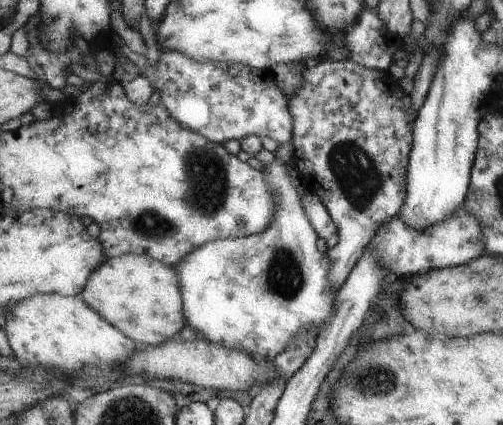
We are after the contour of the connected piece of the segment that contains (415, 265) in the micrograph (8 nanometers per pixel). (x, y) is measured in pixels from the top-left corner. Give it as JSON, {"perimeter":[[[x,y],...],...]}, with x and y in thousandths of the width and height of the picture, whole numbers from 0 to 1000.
{"perimeter":[[[922,478],[899,513],[865,525],[865,532],[843,544],[809,532],[793,506],[795,501],[781,518],[763,522],[730,576],[730,586],[746,584],[746,600],[771,640],[787,642],[795,652],[845,645],[855,635],[907,628],[966,598],[968,581],[958,527],[922,487]]]}

